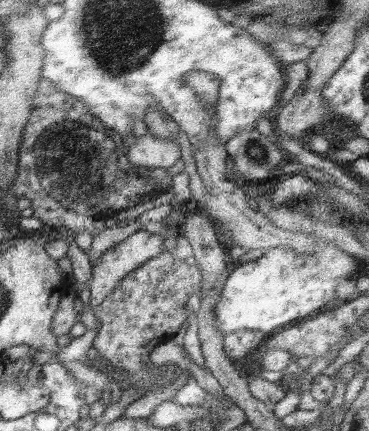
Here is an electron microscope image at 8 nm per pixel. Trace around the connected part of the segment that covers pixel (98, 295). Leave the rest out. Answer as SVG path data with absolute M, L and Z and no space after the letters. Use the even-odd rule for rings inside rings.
M139 230L124 241L116 244L107 251L101 253L95 258L92 265L92 279L88 285L86 298L90 307L99 305L111 292L115 286L119 284L119 280L129 275L135 268L143 265L146 261L159 256L162 253L163 236L161 234L153 234L147 230Z

